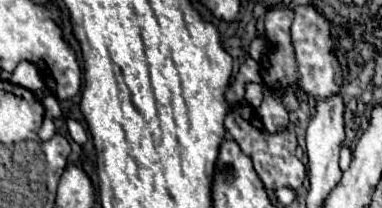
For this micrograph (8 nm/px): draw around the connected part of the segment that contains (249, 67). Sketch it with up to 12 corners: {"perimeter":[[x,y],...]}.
{"perimeter":[[247,57],[225,91],[225,129],[267,189],[305,181],[295,133],[267,133],[243,98],[261,82]]}

